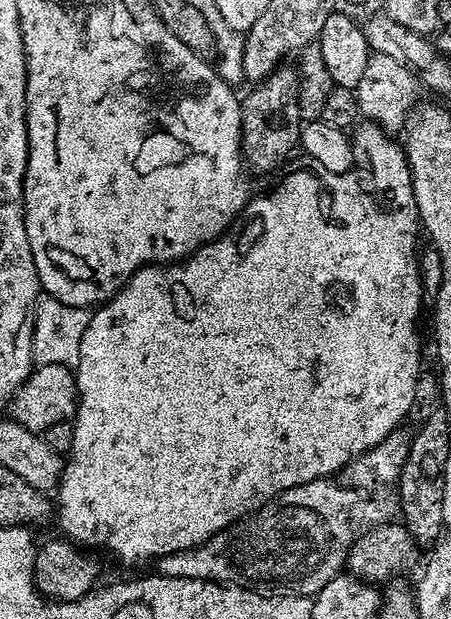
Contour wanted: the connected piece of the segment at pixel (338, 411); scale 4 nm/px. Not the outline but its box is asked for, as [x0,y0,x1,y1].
[57,120,425,566]

